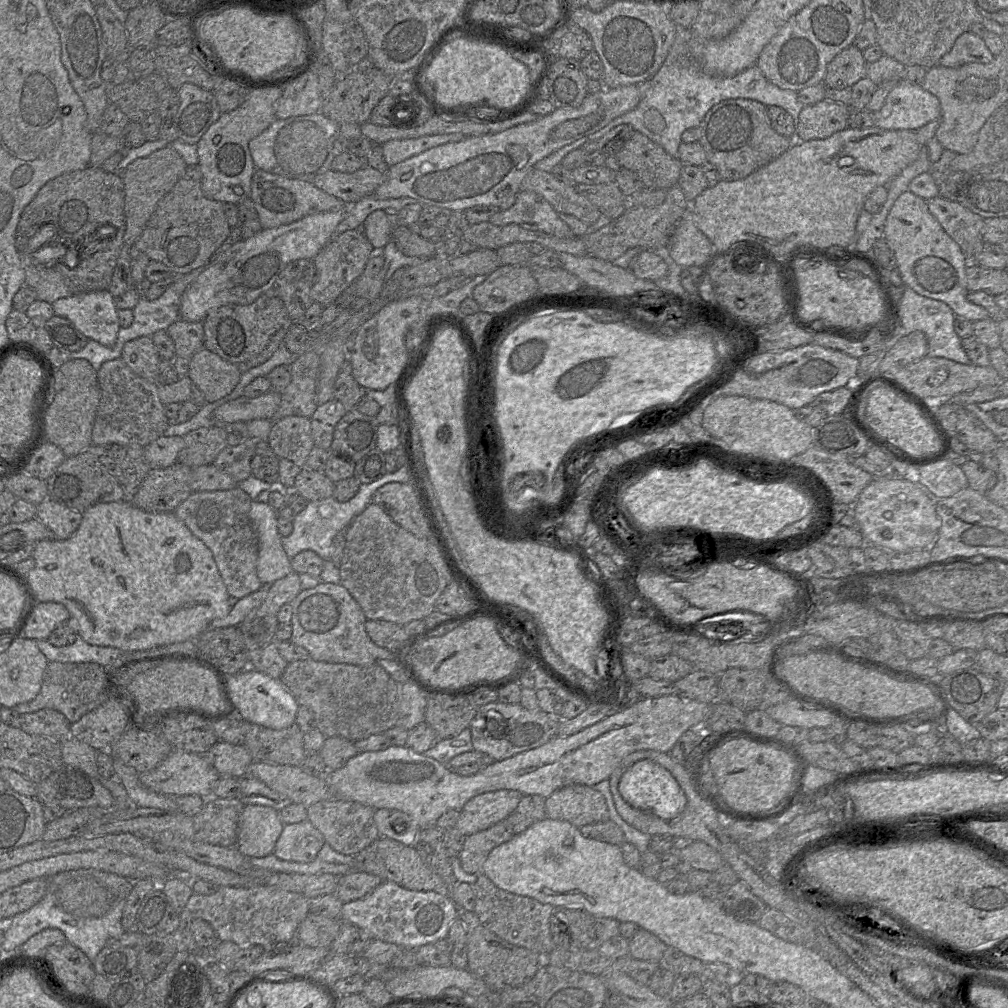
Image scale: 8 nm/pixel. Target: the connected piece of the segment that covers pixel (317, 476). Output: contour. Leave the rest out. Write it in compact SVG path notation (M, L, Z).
M303 467L295 479L293 491L311 502L332 497L334 486L324 472Z

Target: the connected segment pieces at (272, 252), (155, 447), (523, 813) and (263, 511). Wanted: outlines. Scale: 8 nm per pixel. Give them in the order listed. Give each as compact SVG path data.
M345 210L328 211L312 214L295 222L276 228L262 229L257 235L241 240L219 255L186 289L180 301L180 319L188 322L202 322L207 314L220 306L237 304L249 305L263 293L277 286L277 278L282 270L292 261L311 259L332 239L338 224L345 217Z
M162 435L144 448L144 455L151 469L163 469L178 462L183 447L184 437Z
M523 795L515 811L507 818L467 836L459 853L462 868L471 874L482 873L483 864L495 847L511 840L546 817L546 798L539 795Z
M254 500L250 519L258 541L257 576L263 586L269 586L292 572L291 559L281 543L276 510L268 503Z

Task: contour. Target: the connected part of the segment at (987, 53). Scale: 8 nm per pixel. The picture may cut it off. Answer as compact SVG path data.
M968 31L956 39L951 50L941 57L938 65L959 67L967 63L990 63L994 57L984 40Z

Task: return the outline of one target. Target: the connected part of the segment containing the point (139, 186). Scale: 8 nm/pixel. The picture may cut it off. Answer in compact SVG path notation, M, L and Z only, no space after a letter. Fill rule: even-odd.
M170 145L137 158L127 166L122 176L126 219L124 245L132 246L140 237L159 201L184 177L186 168L183 157Z

